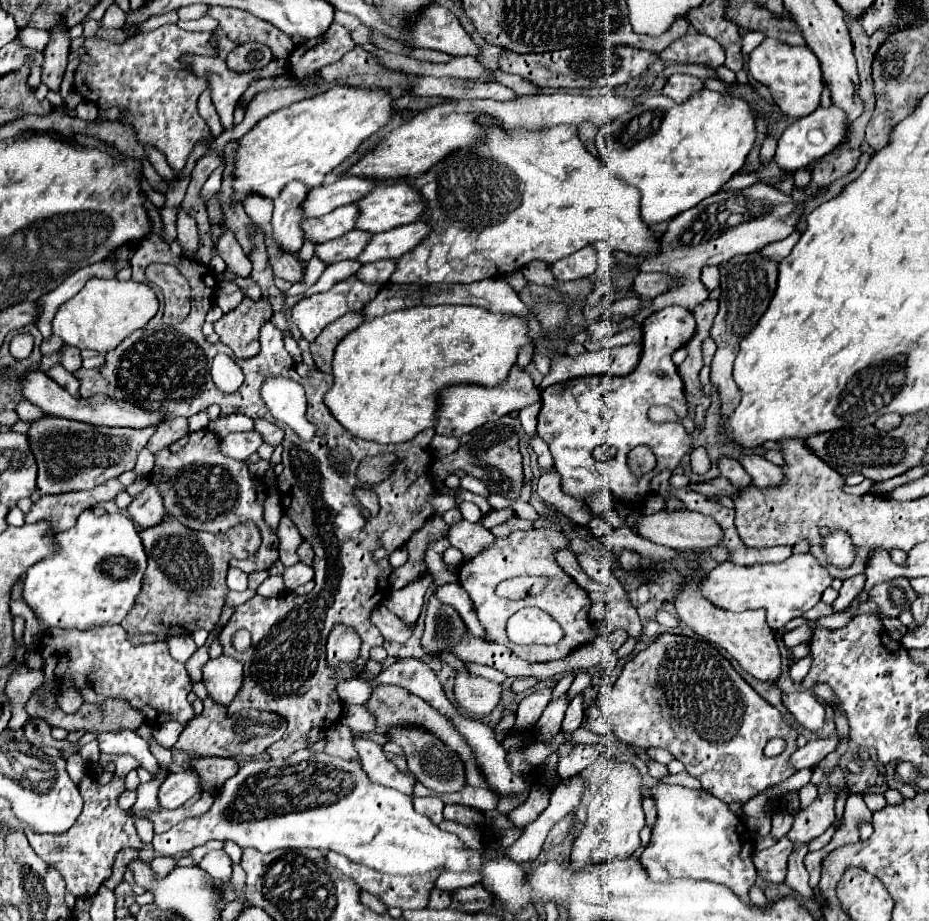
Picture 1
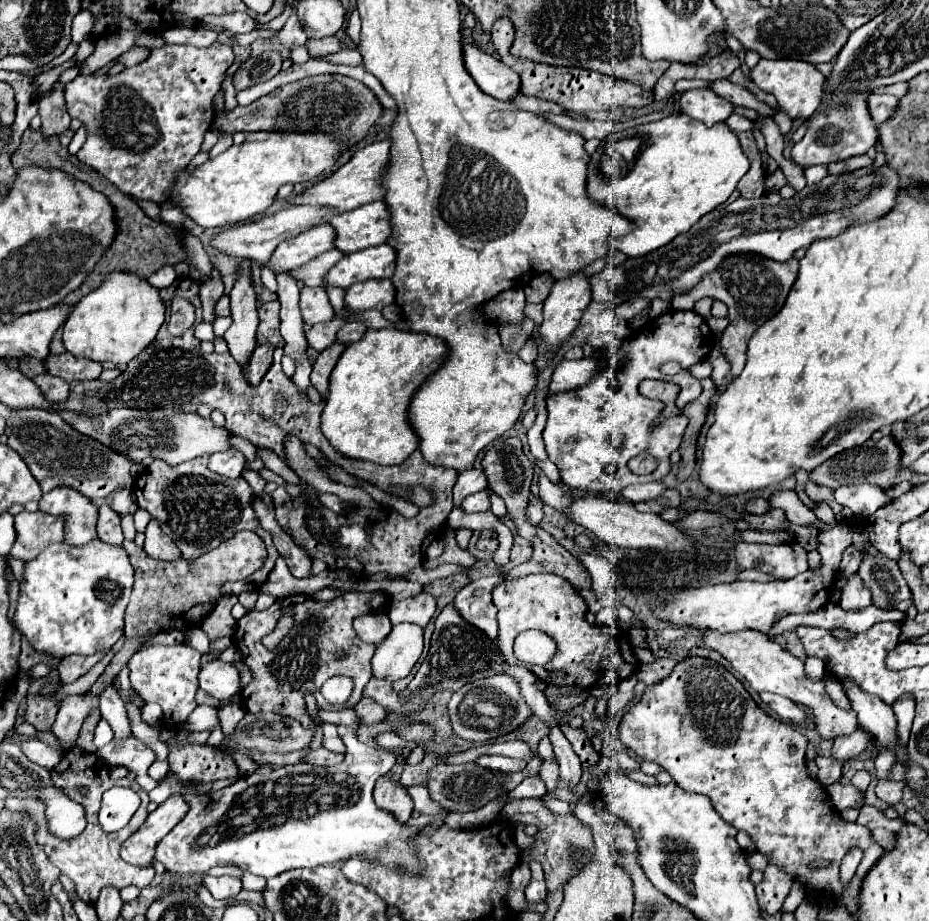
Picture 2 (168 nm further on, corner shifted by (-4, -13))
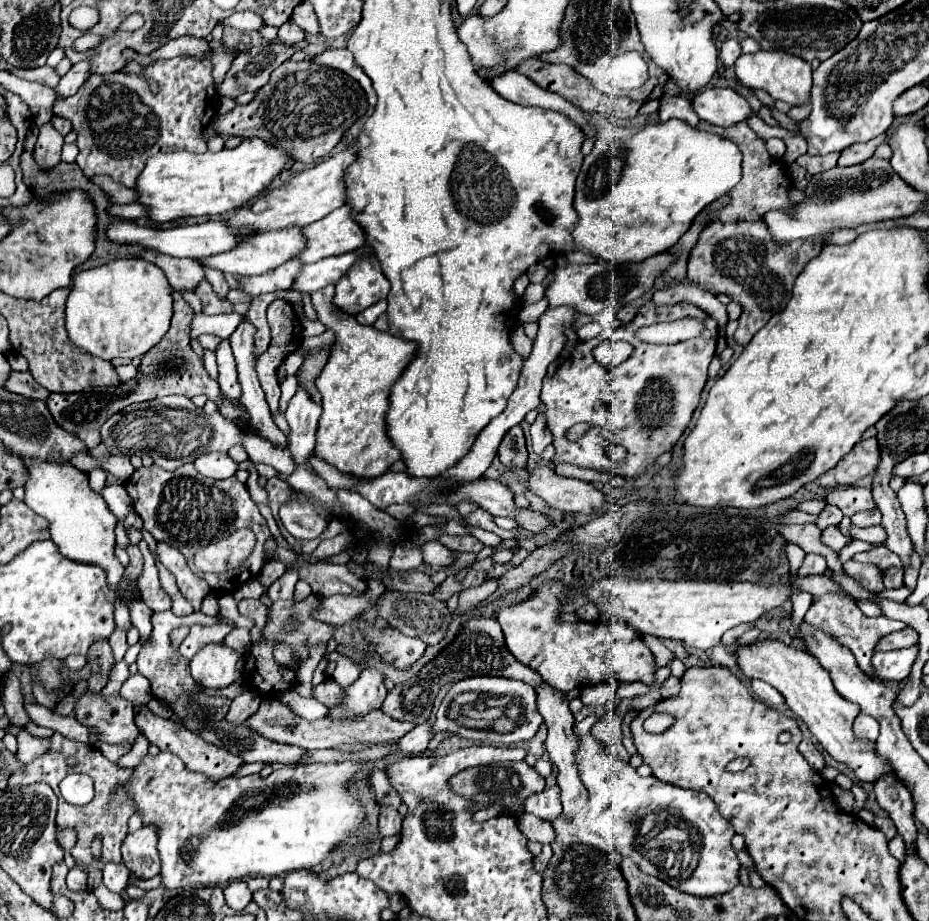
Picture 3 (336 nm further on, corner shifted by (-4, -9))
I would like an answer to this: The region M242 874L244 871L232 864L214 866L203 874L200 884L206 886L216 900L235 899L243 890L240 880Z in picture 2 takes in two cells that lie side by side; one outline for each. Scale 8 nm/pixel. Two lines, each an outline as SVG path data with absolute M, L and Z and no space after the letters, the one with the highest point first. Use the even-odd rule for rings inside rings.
M227 864L224 866L214 866L210 868L210 870L207 871L208 874L212 876L223 876L223 875L229 875L232 877L236 877L238 879L242 878L242 874L244 874L244 871L241 870L241 868L238 868L237 866L234 866L232 864Z
M204 873L200 884L206 886L216 900L235 899L243 890L241 880L229 875L212 876Z

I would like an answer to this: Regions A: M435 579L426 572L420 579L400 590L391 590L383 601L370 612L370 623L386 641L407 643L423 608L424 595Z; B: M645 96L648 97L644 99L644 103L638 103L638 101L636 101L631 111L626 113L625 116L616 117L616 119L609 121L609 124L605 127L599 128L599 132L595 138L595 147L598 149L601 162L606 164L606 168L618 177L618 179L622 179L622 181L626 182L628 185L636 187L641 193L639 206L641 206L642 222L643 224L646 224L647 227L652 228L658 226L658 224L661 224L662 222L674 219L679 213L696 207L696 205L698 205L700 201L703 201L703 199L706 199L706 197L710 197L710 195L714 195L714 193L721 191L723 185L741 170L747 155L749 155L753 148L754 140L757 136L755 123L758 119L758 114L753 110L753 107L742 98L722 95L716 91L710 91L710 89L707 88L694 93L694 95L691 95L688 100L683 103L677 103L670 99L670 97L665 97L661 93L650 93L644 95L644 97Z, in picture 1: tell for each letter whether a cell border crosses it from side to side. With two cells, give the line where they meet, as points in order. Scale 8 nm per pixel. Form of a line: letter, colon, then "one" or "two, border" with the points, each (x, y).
A: two, border (382, 604), (407, 625), (413, 627)
B: one

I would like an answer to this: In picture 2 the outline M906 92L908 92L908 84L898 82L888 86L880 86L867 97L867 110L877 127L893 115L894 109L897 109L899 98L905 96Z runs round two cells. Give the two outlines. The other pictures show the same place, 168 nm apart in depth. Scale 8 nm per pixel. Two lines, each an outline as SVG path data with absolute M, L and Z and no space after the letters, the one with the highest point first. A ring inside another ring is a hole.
M898 82L883 87L880 86L879 88L872 91L872 93L874 94L896 96L896 98L898 99L902 96L905 96L906 92L908 92L908 84L906 84L905 82Z
M871 93L866 99L867 110L874 124L878 127L882 122L888 120L897 109L899 99L896 96Z

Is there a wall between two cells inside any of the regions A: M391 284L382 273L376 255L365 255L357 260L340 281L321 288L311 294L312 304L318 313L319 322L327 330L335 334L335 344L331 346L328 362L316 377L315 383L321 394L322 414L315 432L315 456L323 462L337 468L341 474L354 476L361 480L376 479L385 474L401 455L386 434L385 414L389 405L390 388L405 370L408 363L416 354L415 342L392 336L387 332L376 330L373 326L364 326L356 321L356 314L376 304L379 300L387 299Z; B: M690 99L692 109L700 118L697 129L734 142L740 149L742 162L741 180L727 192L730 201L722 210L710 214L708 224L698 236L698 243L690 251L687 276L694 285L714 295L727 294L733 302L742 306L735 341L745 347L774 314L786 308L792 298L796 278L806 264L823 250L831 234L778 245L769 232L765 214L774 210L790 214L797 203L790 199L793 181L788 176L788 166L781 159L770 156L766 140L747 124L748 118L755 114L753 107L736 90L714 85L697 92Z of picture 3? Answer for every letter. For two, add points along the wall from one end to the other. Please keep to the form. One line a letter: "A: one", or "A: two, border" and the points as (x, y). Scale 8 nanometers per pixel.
A: two, border (335, 285), (332, 303), (337, 308), (354, 316)
B: two, border (700, 120), (703, 119), (721, 126), (729, 126), (746, 121)

